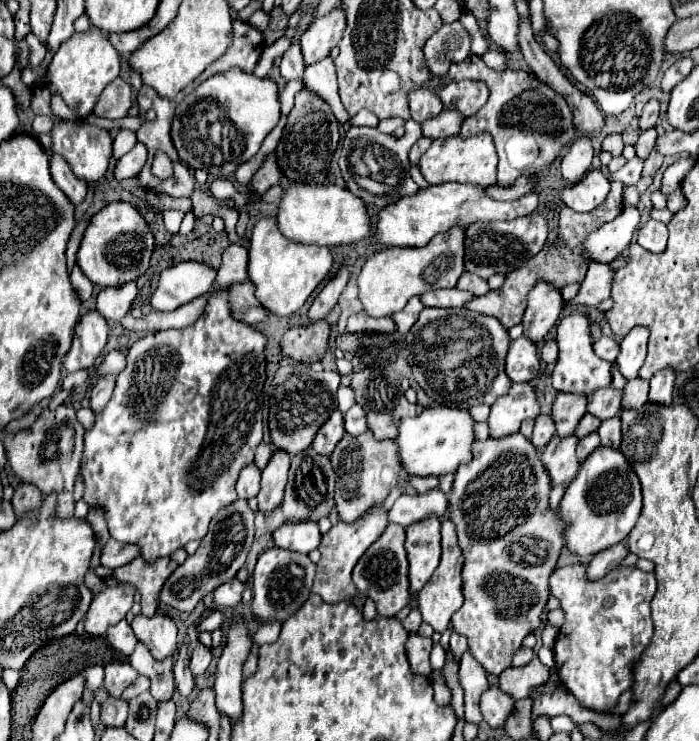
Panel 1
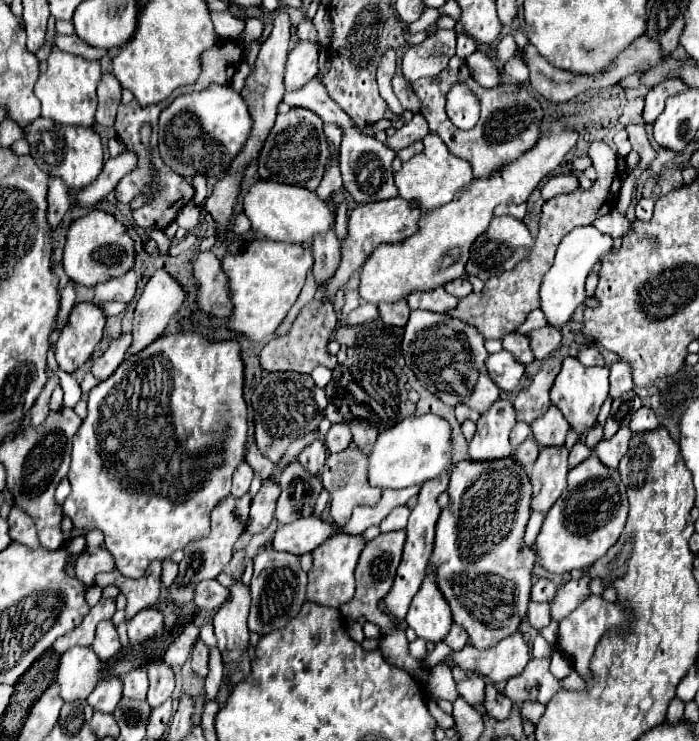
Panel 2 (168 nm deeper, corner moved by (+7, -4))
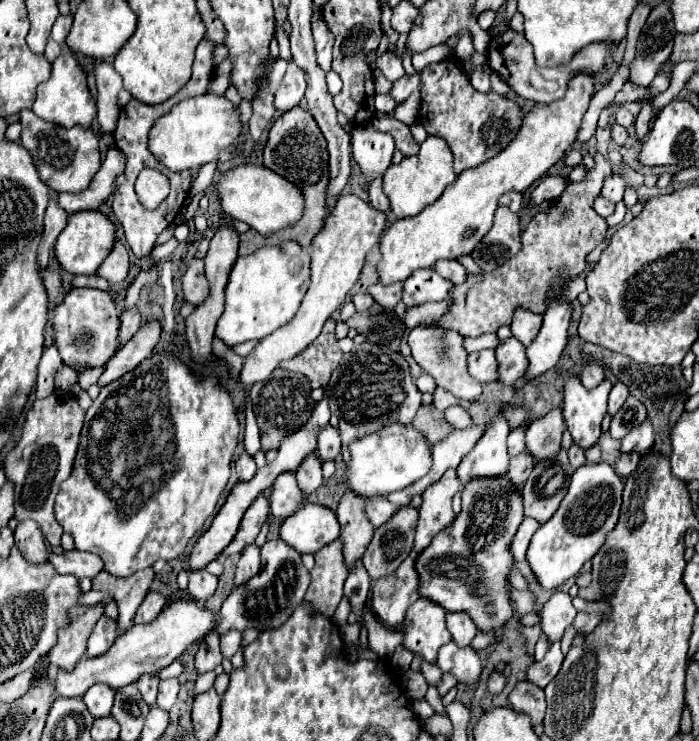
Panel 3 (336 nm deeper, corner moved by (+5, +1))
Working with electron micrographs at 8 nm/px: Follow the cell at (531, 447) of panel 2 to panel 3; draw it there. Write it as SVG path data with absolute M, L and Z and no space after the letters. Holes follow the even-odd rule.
M524 451L524 453L516 455L516 457L510 457L510 467L508 467L506 477L508 477L518 489L522 489L524 481L526 481L528 475L532 473L532 469L534 469L534 457L532 457L528 451Z

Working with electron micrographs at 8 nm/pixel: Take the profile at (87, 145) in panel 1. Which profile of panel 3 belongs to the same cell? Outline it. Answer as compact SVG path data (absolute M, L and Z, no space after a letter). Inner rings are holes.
M30 109L20 111L20 123L22 123L22 137L20 143L30 151L40 179L54 191L68 191L78 193L82 191L96 171L100 169L100 149L98 149L98 135L92 133L92 129L84 127L72 127L64 129L62 125L52 125L50 121L44 121L36 117Z

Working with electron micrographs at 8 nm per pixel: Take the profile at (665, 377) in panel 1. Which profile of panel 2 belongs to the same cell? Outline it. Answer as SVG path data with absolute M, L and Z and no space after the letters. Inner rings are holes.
M642 406L638 412L634 412L634 418L630 422L630 430L632 432L648 432L658 428L658 420L654 410L646 410L646 406Z

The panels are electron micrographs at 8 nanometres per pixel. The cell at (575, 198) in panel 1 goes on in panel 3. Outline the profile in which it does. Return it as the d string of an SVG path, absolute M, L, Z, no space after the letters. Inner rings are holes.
M548 175L532 191L530 203L534 205L534 203L544 203L544 201L554 201L566 191L566 185L568 185L566 177L562 177L562 175Z

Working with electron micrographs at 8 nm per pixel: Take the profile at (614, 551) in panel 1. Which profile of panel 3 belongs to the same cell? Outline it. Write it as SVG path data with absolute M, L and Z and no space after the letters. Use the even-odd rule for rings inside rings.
M554 591L554 595L542 607L540 617L542 617L542 631L548 635L550 643L554 643L564 635L564 629L570 627L576 617L572 597L564 591Z

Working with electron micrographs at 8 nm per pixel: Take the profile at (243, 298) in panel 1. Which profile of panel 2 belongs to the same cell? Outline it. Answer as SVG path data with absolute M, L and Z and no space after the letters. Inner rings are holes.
M202 252L194 262L196 280L196 304L200 310L218 318L230 316L230 294L226 286L226 274L222 274L220 260L212 252Z

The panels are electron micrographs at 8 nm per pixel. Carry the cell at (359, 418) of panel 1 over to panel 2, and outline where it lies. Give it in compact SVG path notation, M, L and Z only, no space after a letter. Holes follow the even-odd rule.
M334 424L326 438L324 438L324 444L326 444L326 450L330 454L334 452L342 452L350 446L350 430L346 430L346 424Z

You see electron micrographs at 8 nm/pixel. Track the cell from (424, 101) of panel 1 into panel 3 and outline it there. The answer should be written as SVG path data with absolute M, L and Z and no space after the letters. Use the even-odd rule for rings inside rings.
M380 55L378 59L378 67L384 73L384 77L388 81L398 81L404 75L404 67L402 67L402 59L394 57L394 55Z

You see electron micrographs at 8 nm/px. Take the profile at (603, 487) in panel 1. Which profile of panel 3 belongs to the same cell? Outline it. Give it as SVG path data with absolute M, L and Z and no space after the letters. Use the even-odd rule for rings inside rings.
M586 463L574 471L560 509L544 525L540 525L526 553L526 559L544 589L554 591L598 553L604 545L604 537L616 527L622 505L622 489L622 477L608 463Z

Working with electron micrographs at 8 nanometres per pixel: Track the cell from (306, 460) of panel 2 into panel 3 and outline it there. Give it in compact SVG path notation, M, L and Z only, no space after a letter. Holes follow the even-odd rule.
M312 453L302 461L302 465L296 471L298 485L306 495L312 495L322 485L322 467L320 465L322 465L320 459L316 457L316 453Z

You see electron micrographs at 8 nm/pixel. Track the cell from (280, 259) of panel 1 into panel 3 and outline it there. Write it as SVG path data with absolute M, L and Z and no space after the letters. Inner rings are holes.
M284 241L274 247L262 247L246 257L238 257L228 277L226 307L222 317L218 319L216 337L220 337L228 347L250 341L250 339L260 341L268 337L272 331L286 325L296 315L300 301L308 289L308 281L310 281L310 255L304 251L304 247L300 247L294 241Z

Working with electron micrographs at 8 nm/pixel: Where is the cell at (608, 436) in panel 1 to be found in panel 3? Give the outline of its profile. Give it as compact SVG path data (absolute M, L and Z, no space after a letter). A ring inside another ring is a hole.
M620 453L618 459L616 459L616 463L614 463L616 473L622 475L622 477L630 475L634 471L634 467L638 465L638 459L640 459L638 453Z

